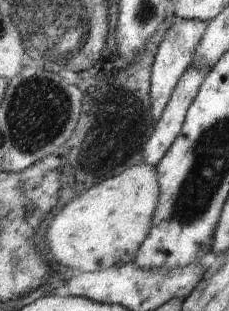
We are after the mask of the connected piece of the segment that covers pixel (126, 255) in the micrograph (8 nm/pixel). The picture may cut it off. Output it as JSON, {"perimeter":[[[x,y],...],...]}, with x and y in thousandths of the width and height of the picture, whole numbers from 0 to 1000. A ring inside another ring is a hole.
{"perimeter":[[[585,527],[393,601],[349,633],[253,659],[201,730],[218,826],[297,865],[410,878],[585,839],[611,781],[638,768],[690,653],[677,537]]]}

